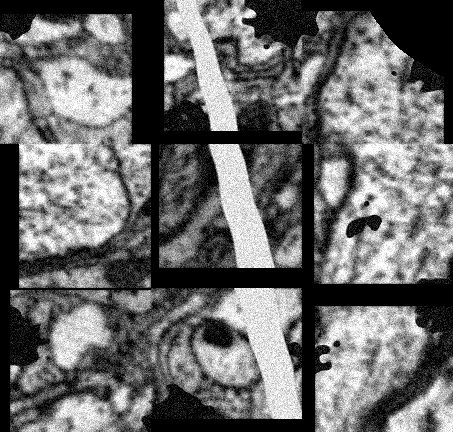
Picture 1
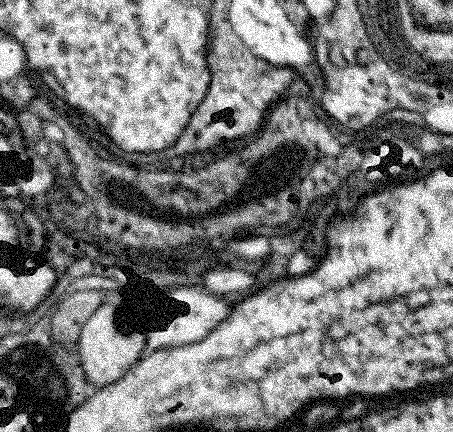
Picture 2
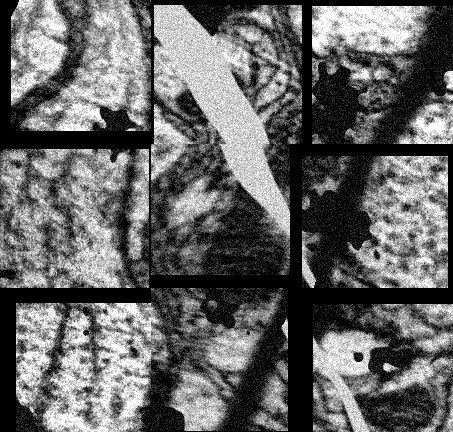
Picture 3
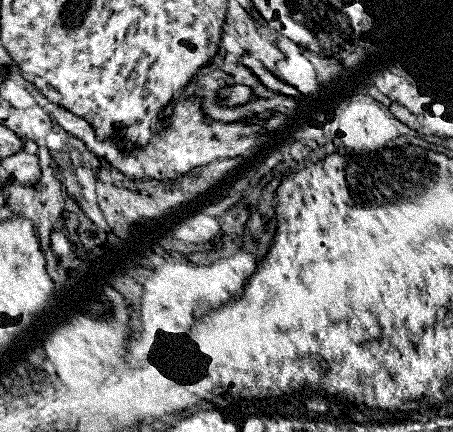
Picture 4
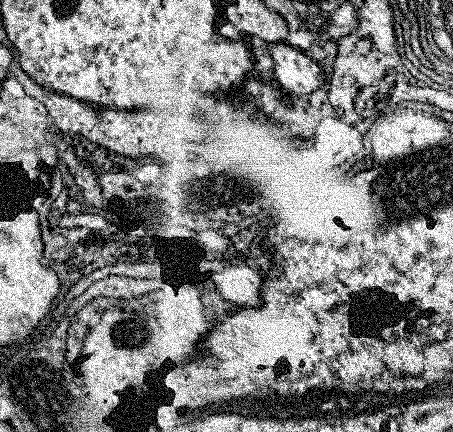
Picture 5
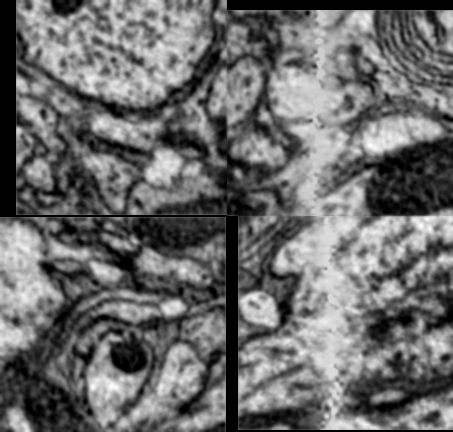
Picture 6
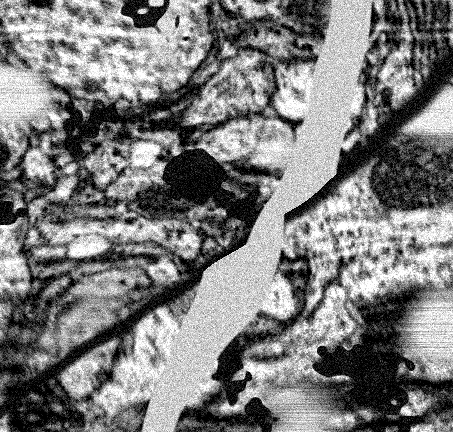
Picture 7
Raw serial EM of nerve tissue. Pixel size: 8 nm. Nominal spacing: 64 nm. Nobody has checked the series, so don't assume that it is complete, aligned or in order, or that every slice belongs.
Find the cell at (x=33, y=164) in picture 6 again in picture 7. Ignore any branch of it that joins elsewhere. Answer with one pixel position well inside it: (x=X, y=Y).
(x=39, y=168)

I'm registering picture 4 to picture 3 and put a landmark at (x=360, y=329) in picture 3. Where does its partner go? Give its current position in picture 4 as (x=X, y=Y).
(x=269, y=69)

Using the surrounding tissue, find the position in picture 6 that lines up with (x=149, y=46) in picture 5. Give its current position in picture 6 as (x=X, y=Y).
(x=164, y=53)

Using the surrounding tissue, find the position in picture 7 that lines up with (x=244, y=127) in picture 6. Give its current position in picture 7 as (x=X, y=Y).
(x=244, y=117)

